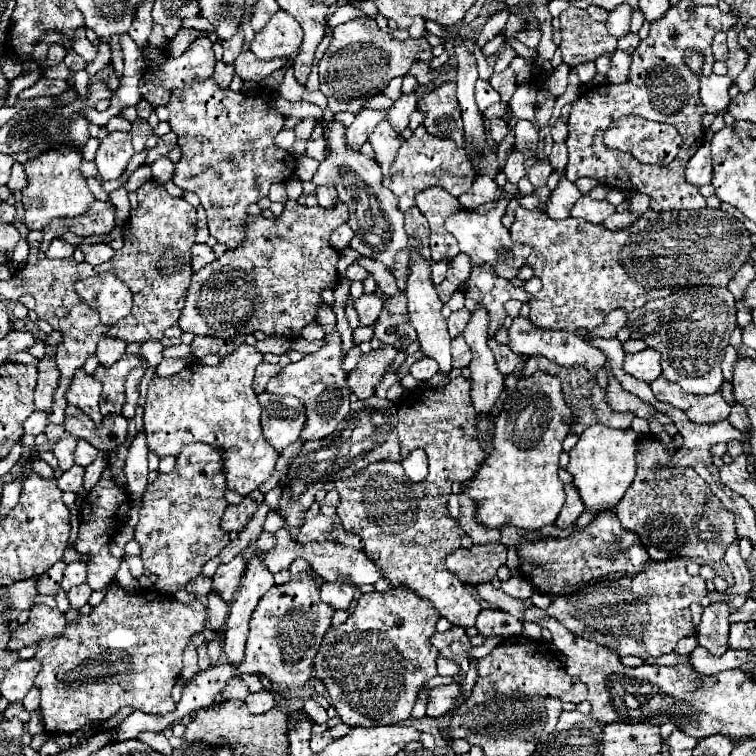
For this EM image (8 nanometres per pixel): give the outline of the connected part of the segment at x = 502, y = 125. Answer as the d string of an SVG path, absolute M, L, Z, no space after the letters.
M491 118L489 120L489 134L497 144L503 142L509 136L509 132L511 132L511 128L509 128L507 120L503 120L503 118Z

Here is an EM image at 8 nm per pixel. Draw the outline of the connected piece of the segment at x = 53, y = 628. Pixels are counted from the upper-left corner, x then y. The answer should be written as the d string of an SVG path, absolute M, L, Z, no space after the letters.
M33 606L27 624L19 626L9 640L9 650L21 650L23 646L39 644L43 638L63 636L67 626L65 614L49 606Z

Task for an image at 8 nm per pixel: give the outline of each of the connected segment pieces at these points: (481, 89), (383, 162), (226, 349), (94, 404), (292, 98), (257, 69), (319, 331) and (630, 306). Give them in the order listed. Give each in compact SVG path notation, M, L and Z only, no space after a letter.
M477 80L477 84L475 84L475 98L477 98L477 106L479 106L481 112L485 112L491 104L501 102L501 94L495 92L491 88L491 84L485 82L485 80Z
M381 122L381 124L383 124L383 126L377 126L377 128L375 128L375 140L371 140L371 144L373 144L373 150L375 150L375 160L379 162L383 174L387 174L387 170L389 170L389 166L391 166L395 154L397 154L397 148L401 146L403 138L401 138L391 126L389 126L389 130L385 132L385 124L387 124L387 122Z
M195 336L193 344L191 344L191 354L195 358L203 358L205 354L217 354L217 356L227 356L231 354L239 344L243 342L241 340L223 340L223 338L213 338L213 336Z
M79 368L79 372L75 372L65 392L67 404L81 408L87 416L91 416L95 424L101 424L103 416L99 412L99 396L101 396L101 384L83 368Z
M289 68L285 74L285 82L281 82L281 86L279 86L279 96L283 96L289 102L299 102L299 100L303 100L303 94L305 94L305 86L295 80L293 70Z
M253 52L241 54L234 62L235 72L243 78L243 80L263 80L265 76L273 74L275 70L279 70L281 66L285 66L285 60L271 60L271 62L263 62L259 60Z
M311 322L311 324L307 324L307 328L303 328L301 336L303 336L305 340L309 340L309 342L315 342L315 340L324 339L325 332L317 322Z
M521 208L515 212L511 240L531 244L533 250L527 258L527 266L533 268L535 276L543 282L541 290L529 300L529 320L539 328L567 332L575 332L579 328L593 330L603 324L605 316L615 308L623 308L627 314L631 314L649 300L665 298L683 286L727 286L755 250L751 234L747 228L743 228L743 222L723 210L713 208L679 212L647 210L625 230L609 230L605 226L595 226L575 218L553 220L541 210L531 212Z

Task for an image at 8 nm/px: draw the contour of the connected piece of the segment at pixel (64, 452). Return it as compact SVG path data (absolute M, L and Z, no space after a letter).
M65 436L53 446L53 454L59 460L61 470L69 470L73 466L73 452L75 452L77 438L75 436Z

